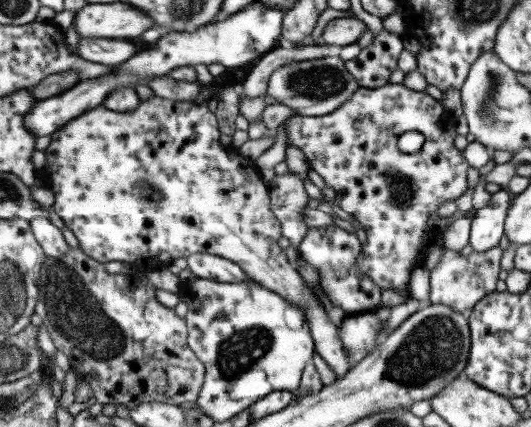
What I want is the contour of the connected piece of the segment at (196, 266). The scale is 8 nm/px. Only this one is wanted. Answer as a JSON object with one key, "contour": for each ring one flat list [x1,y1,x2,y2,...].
{"contour":[[195,253,189,255,188,268,196,278,223,282,251,281,243,269,229,259,209,253]]}

